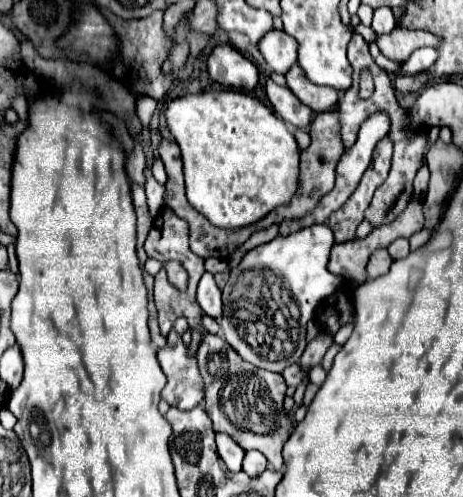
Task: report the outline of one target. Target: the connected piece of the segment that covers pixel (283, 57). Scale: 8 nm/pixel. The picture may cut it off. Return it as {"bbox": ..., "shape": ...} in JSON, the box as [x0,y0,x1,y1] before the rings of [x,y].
{"bbox":[260,31,298,75],"shape":[[[270,31],[260,41],[260,53],[274,73],[286,75],[298,59],[298,43],[284,31]]]}

